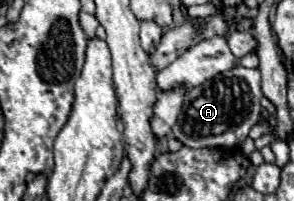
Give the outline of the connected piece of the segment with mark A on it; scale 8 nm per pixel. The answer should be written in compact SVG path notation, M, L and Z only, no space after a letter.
M237 65L185 95L179 119L173 127L173 135L191 149L213 147L213 149L233 149L239 147L249 135L251 127L259 123L261 105L261 73L259 69L247 69Z

